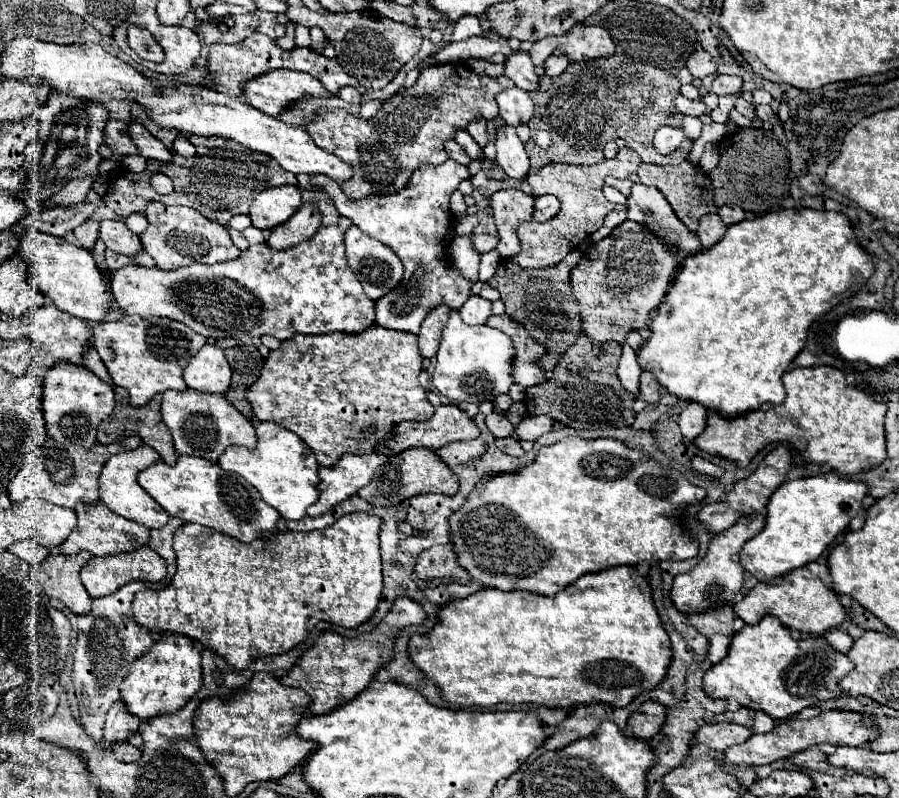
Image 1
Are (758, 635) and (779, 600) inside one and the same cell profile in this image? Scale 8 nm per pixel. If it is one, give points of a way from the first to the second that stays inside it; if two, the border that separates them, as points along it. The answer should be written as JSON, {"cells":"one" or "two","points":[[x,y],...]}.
{"cells":"two","points":[[747,624],[751,626],[758,625],[766,615],[773,615],[781,621],[784,627],[799,635],[824,635]]}

